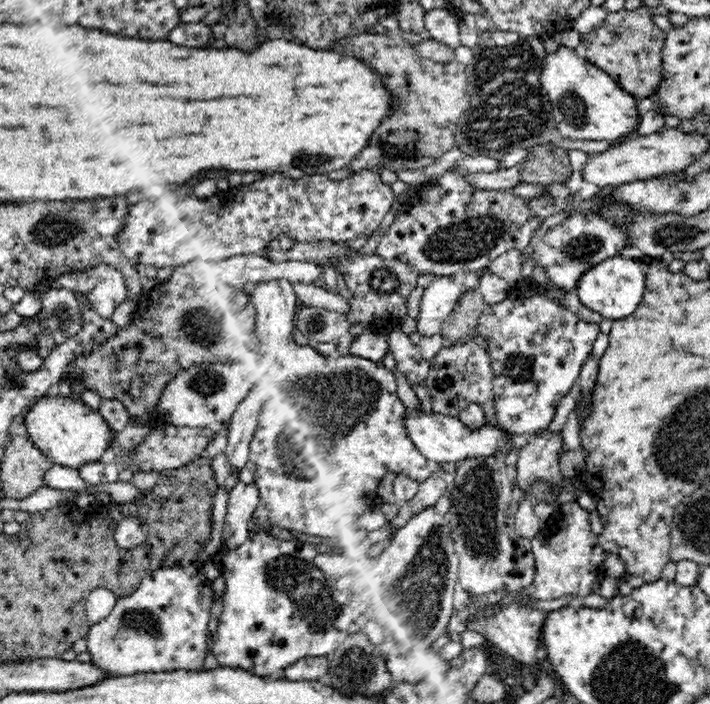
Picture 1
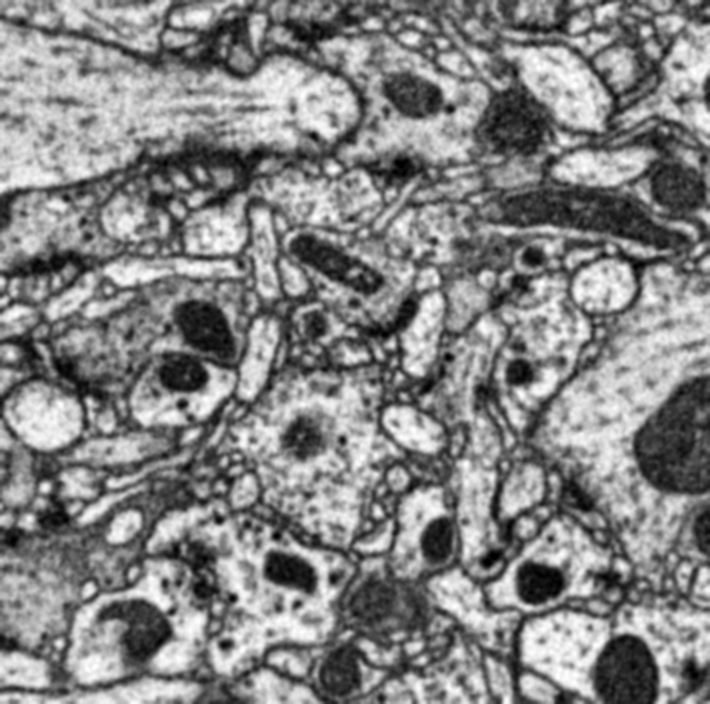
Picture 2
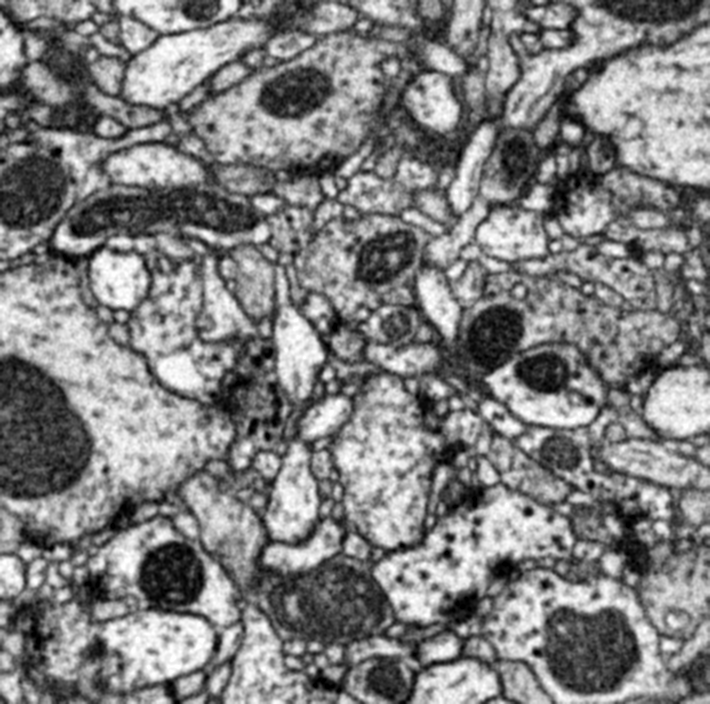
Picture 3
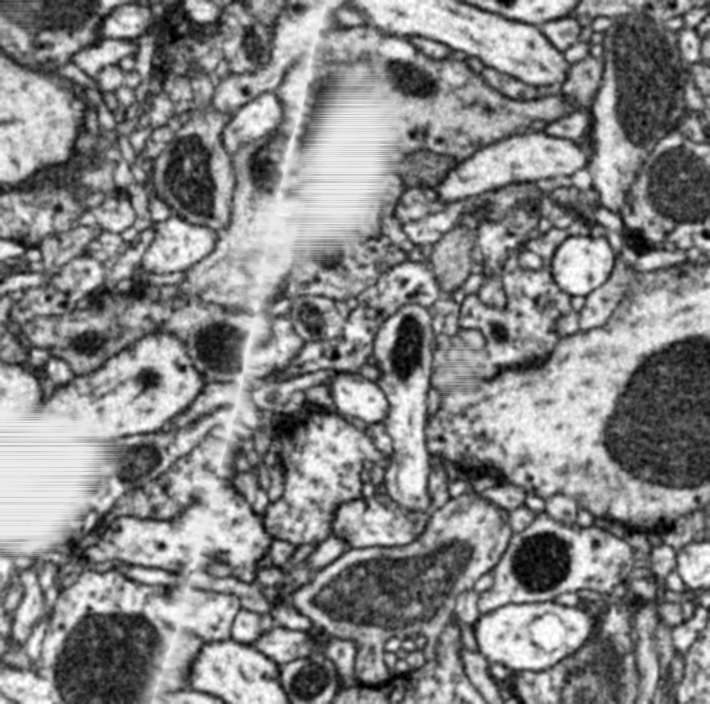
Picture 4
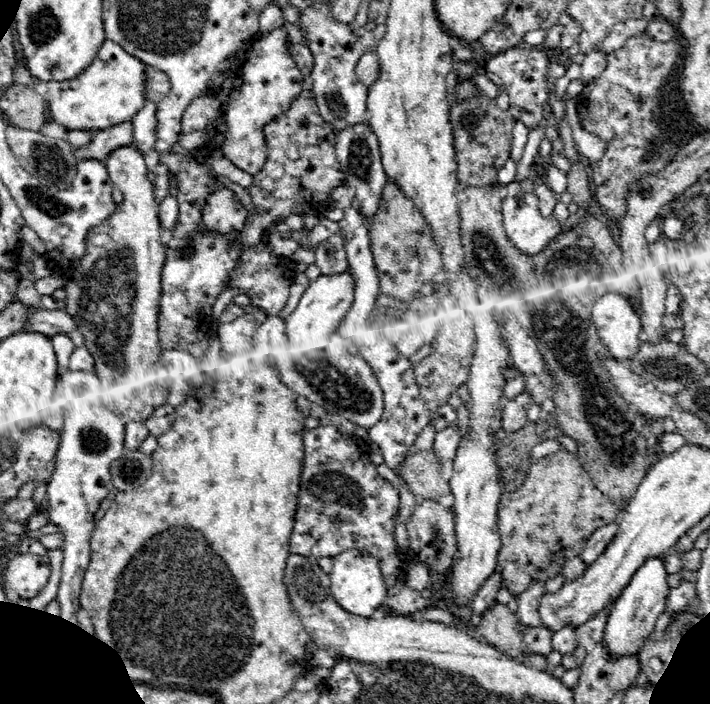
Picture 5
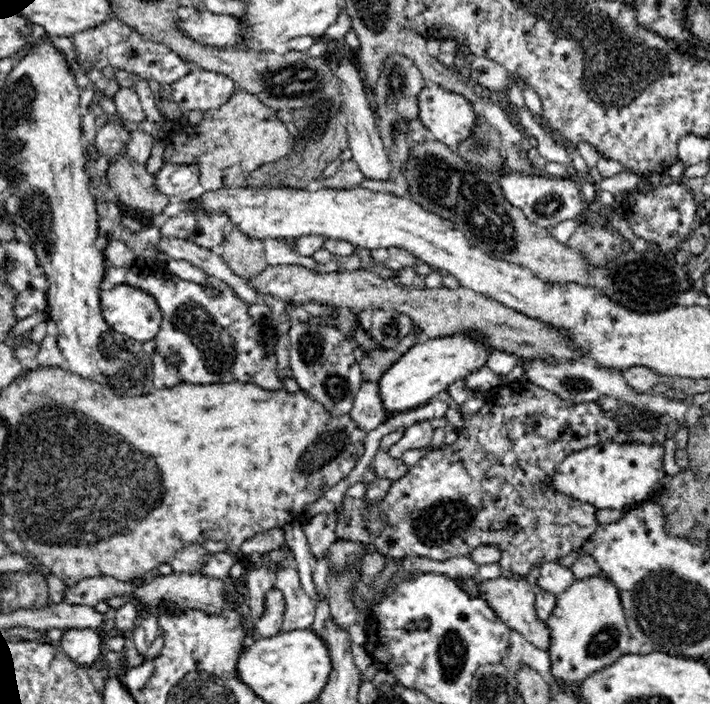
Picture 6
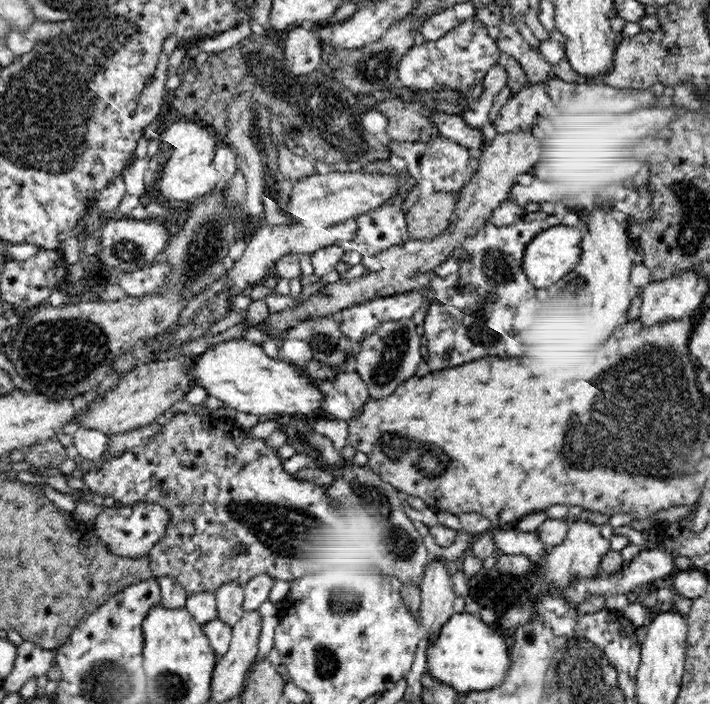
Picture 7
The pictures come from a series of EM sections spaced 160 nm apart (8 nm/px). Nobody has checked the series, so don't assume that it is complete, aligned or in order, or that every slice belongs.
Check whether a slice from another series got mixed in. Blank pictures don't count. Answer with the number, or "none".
none

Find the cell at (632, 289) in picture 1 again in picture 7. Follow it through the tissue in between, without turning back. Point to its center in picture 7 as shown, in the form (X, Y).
(557, 251)

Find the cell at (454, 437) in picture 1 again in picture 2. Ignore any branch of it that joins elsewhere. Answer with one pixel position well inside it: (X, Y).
(415, 431)

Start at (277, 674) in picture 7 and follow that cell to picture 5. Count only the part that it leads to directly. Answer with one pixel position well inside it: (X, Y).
(20, 106)

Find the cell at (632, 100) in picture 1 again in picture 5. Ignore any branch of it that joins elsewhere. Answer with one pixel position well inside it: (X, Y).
(679, 490)

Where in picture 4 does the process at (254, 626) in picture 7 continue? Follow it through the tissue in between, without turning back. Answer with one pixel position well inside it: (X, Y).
(368, 595)

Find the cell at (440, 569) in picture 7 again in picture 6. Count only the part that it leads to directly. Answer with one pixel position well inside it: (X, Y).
(338, 703)

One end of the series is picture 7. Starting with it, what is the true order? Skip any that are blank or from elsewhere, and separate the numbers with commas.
7, 6, 5, 4, 3, 2, 1

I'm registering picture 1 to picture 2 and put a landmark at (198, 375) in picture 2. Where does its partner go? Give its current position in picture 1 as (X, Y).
(201, 380)

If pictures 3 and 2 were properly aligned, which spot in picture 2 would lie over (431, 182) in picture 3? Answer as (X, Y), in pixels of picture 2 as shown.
(278, 182)

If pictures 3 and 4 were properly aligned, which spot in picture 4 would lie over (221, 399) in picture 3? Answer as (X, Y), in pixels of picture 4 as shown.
(490, 391)

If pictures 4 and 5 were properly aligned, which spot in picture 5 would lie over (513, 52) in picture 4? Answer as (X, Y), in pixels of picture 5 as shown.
(571, 607)

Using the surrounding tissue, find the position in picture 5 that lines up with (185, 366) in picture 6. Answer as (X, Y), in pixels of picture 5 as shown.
(319, 514)

